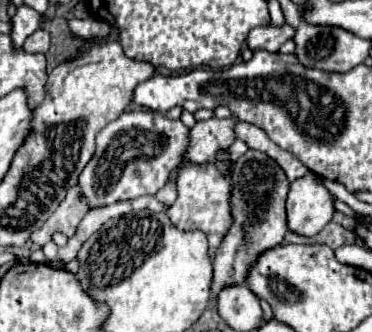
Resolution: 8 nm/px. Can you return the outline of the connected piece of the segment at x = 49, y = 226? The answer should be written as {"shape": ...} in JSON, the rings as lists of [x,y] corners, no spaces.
{"shape":[[[79,185],[71,187],[71,191],[67,191],[67,197],[63,199],[63,203],[49,215],[47,223],[39,231],[31,233],[31,241],[35,245],[43,247],[45,243],[51,241],[51,237],[55,233],[73,237],[77,233],[77,225],[91,209],[93,207],[87,207],[87,203],[83,203],[83,195],[79,195]]]}

